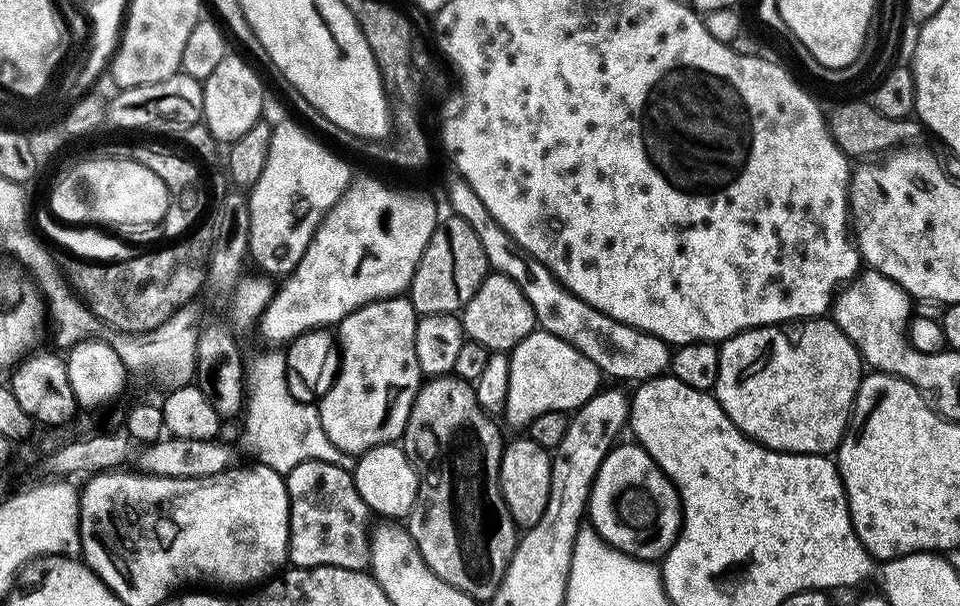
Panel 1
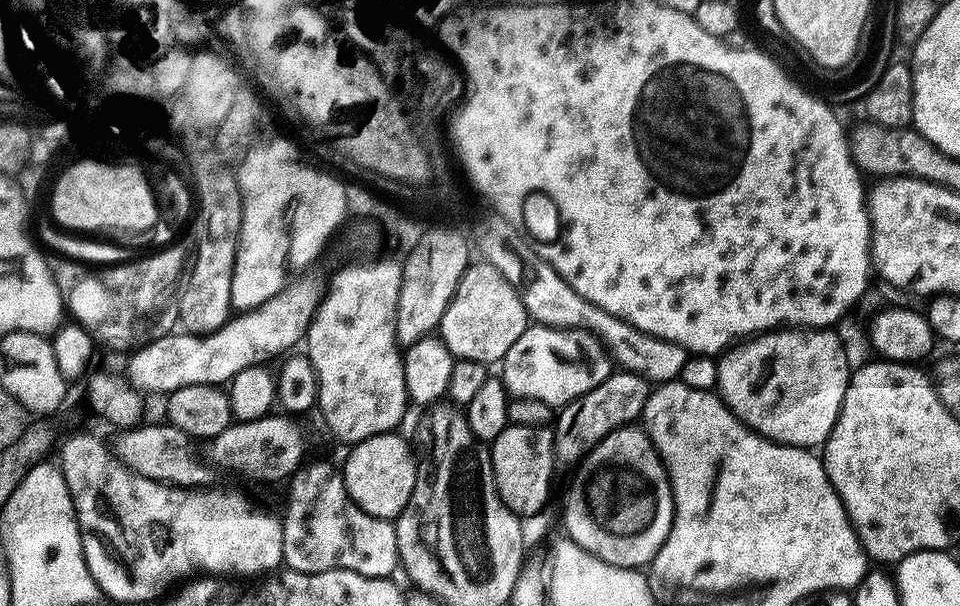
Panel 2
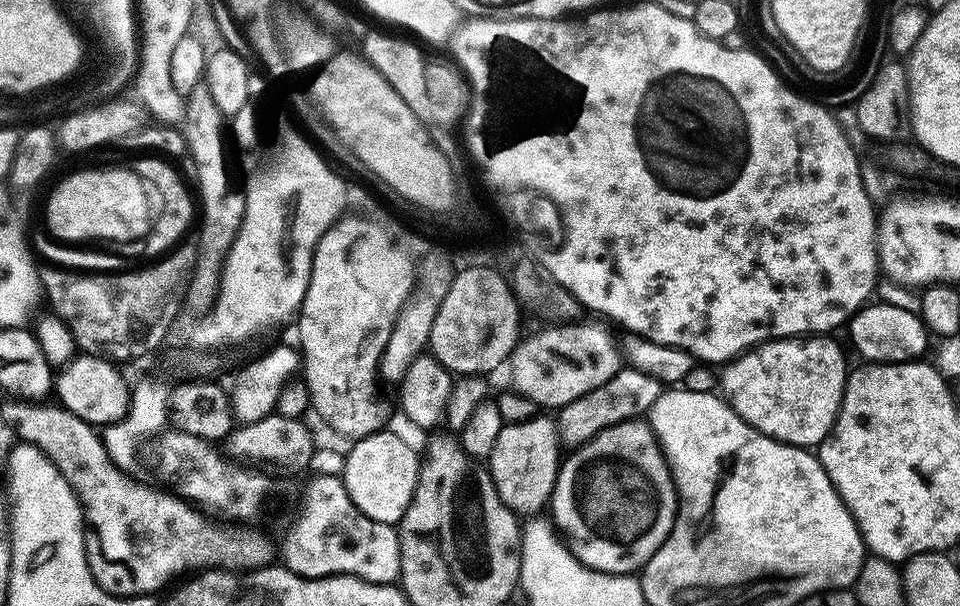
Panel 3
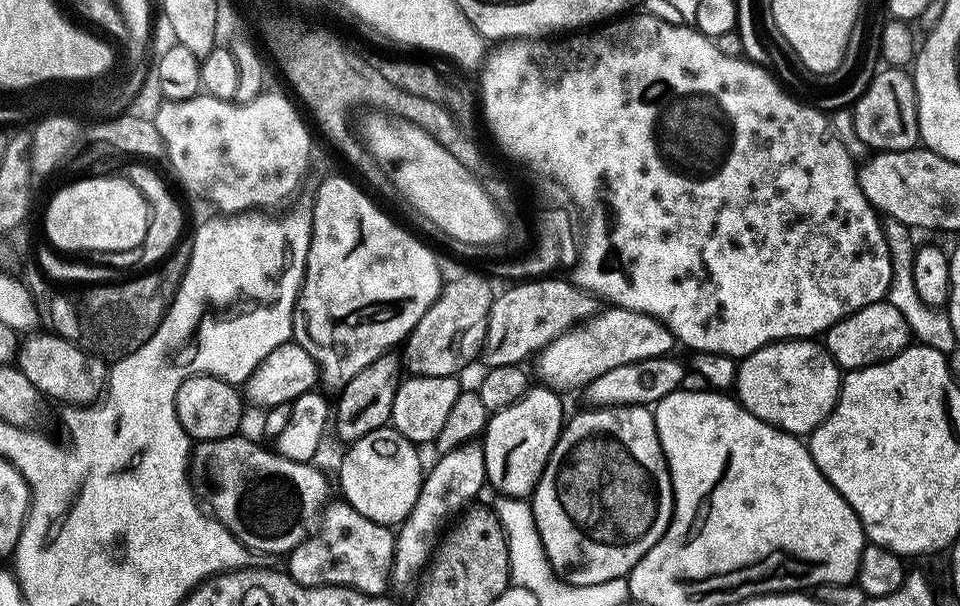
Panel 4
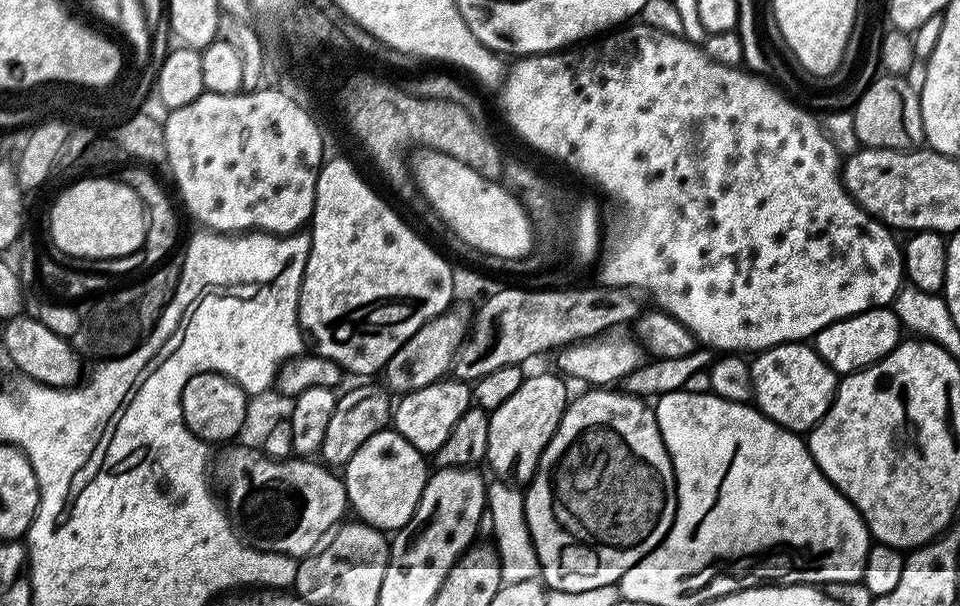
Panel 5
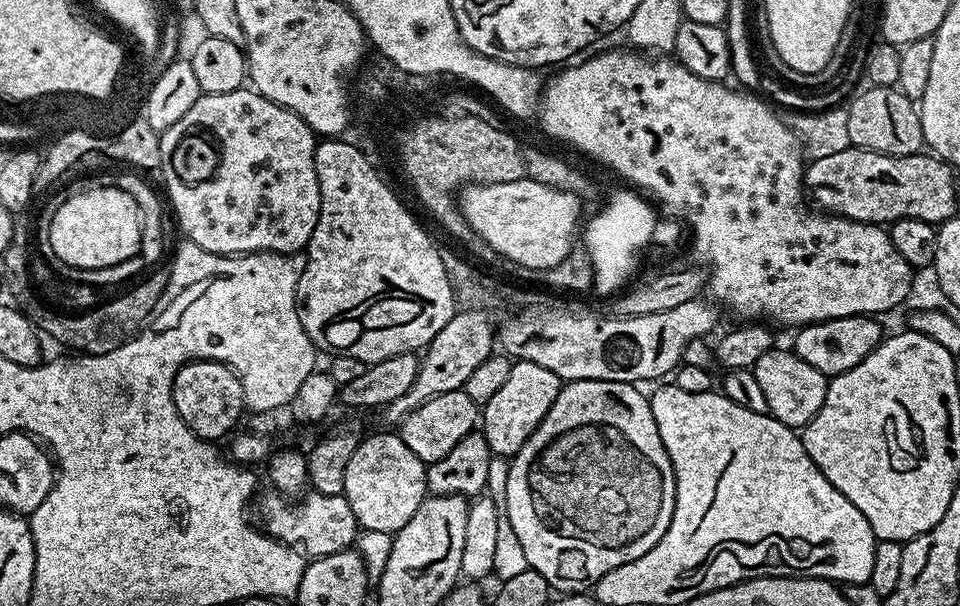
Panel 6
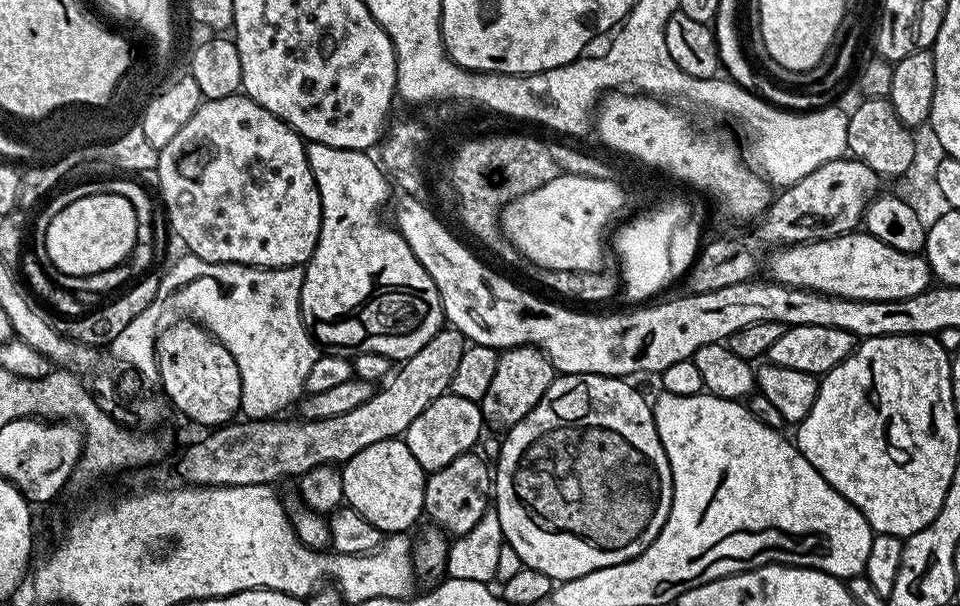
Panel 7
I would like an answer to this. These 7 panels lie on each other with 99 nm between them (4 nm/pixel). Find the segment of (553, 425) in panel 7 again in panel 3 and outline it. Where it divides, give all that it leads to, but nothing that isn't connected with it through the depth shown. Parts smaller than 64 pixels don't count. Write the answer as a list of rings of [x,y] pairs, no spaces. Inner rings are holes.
[[[640,418],[618,420],[616,423],[608,425],[607,428],[600,429],[600,431],[597,432],[595,436],[591,436],[585,444],[573,447],[569,452],[572,453],[570,453],[569,456],[567,453],[567,455],[561,459],[560,469],[556,475],[556,485],[552,491],[552,499],[550,501],[550,509],[552,508],[553,516],[551,516],[551,519],[554,521],[555,527],[562,533],[568,551],[571,552],[576,560],[585,568],[592,568],[595,572],[632,574],[637,570],[643,569],[648,559],[660,549],[662,542],[670,534],[672,523],[676,521],[676,510],[678,507],[676,485],[672,482],[672,473],[668,467],[667,460],[664,459],[664,452],[660,449],[660,441],[656,439],[656,433],[652,431],[651,423],[645,422]]]

